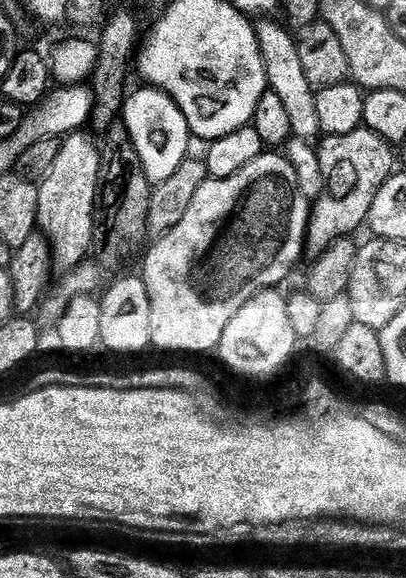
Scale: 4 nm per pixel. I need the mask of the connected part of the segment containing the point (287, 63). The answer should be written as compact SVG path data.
M272 19L261 20L256 25L256 39L260 43L260 54L268 72L268 88L282 99L282 104L290 119L293 138L300 138L312 143L321 136L318 123L317 90L313 89L310 79L302 71L302 63L298 59L296 37L288 34L280 25L275 25Z

